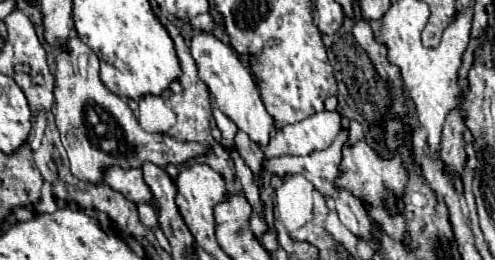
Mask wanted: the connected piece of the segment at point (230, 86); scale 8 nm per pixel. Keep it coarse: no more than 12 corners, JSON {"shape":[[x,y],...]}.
{"shape":[[211,32],[191,56],[219,110],[265,146],[273,118],[251,72]]}

